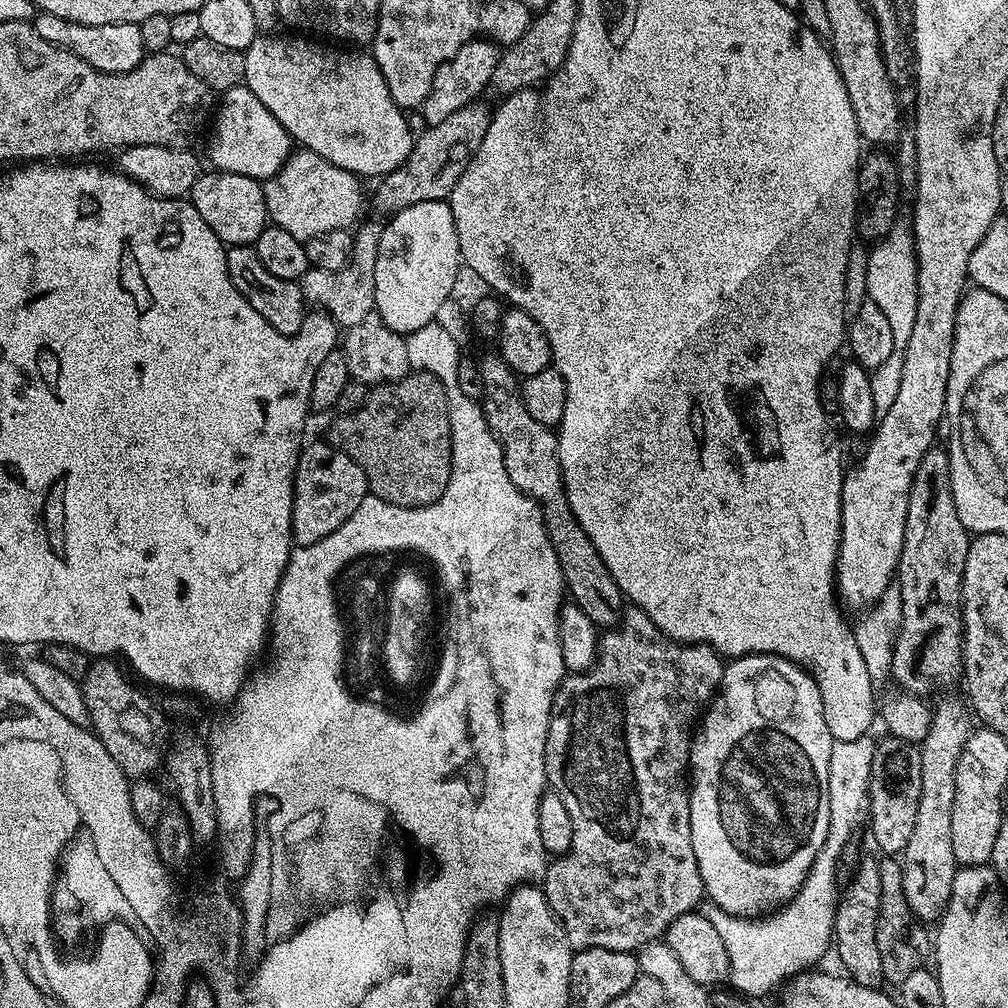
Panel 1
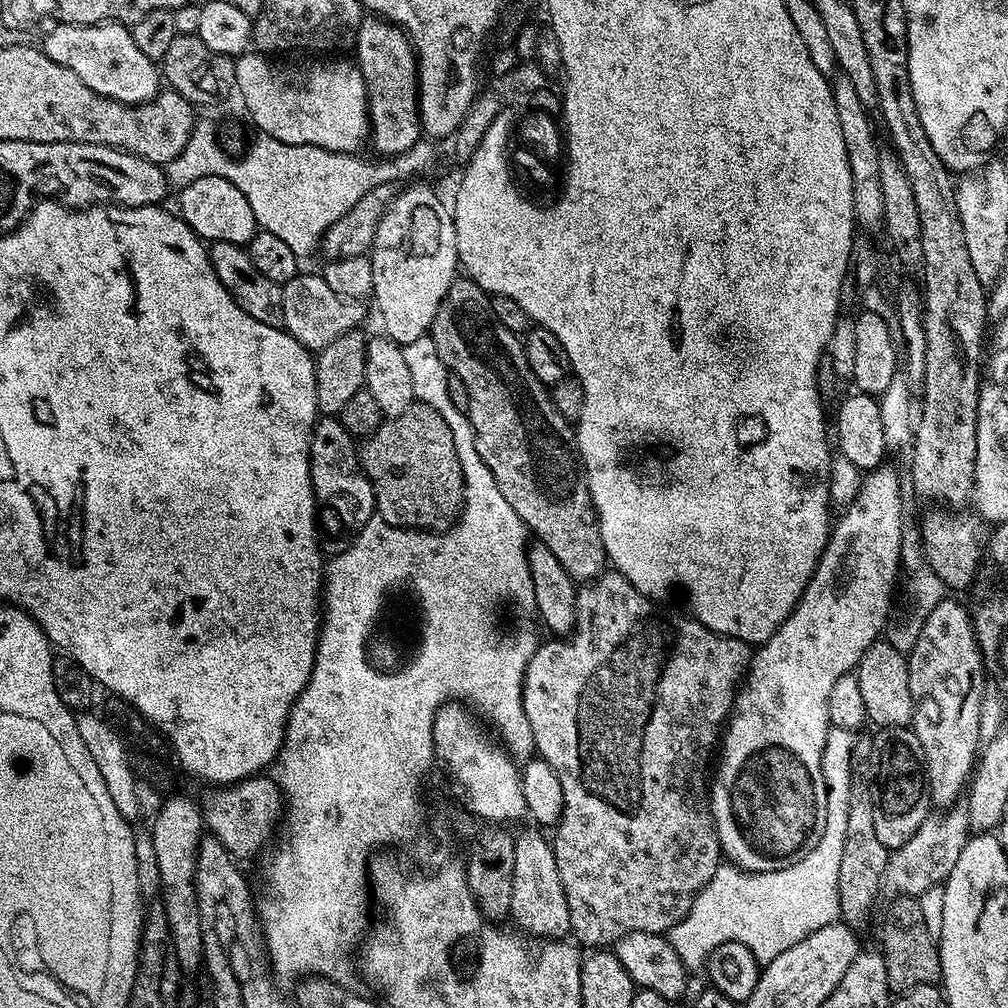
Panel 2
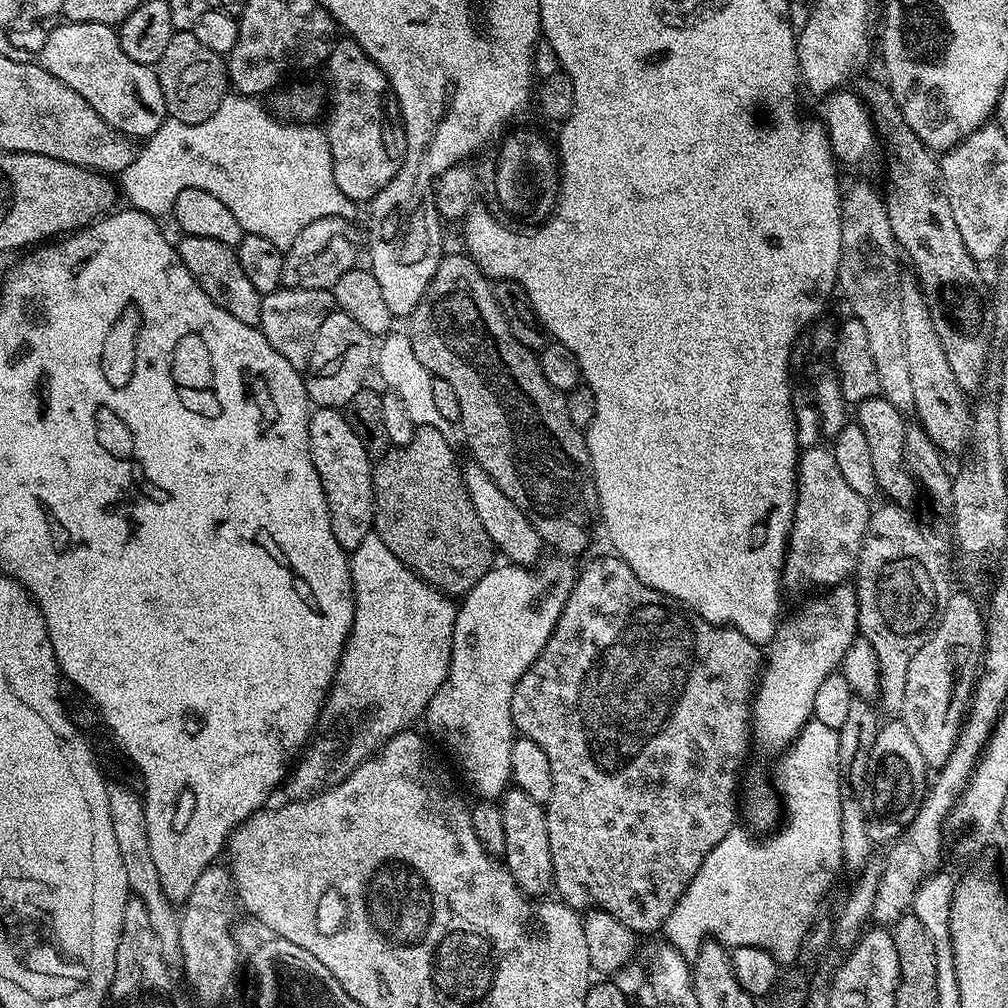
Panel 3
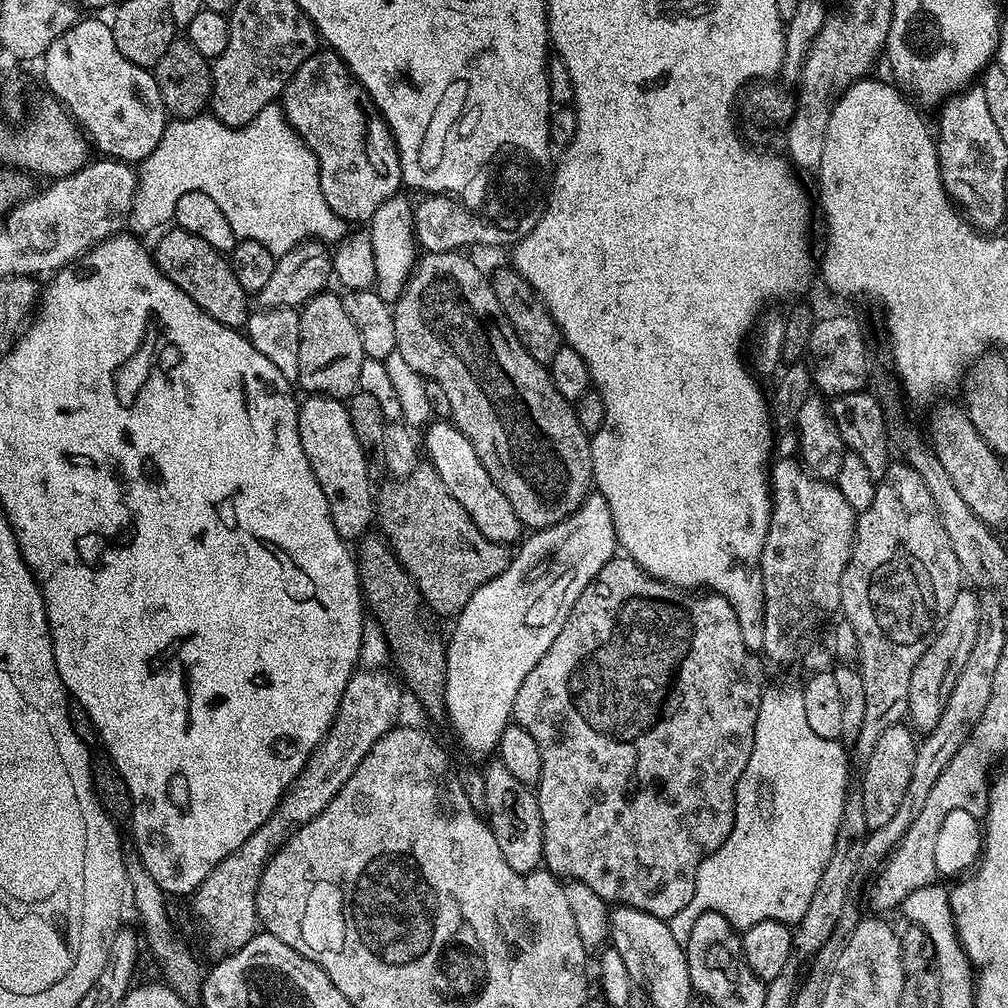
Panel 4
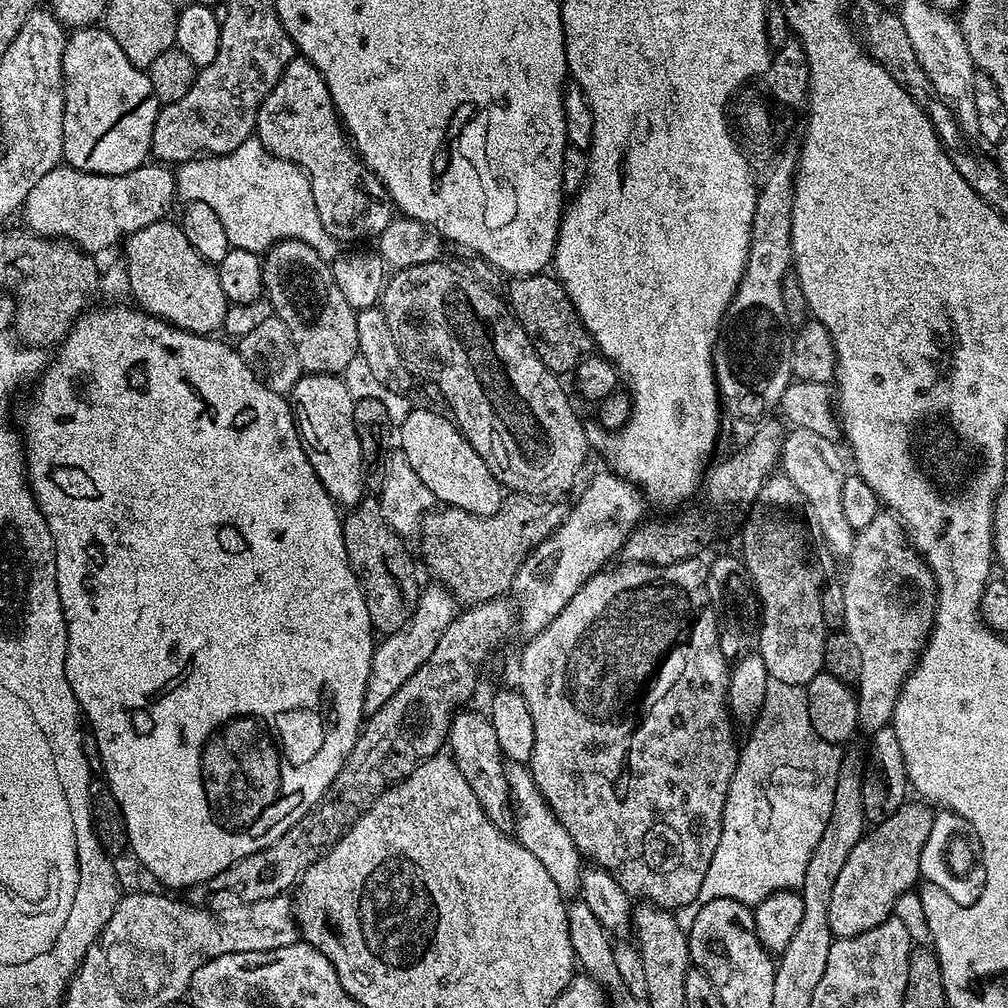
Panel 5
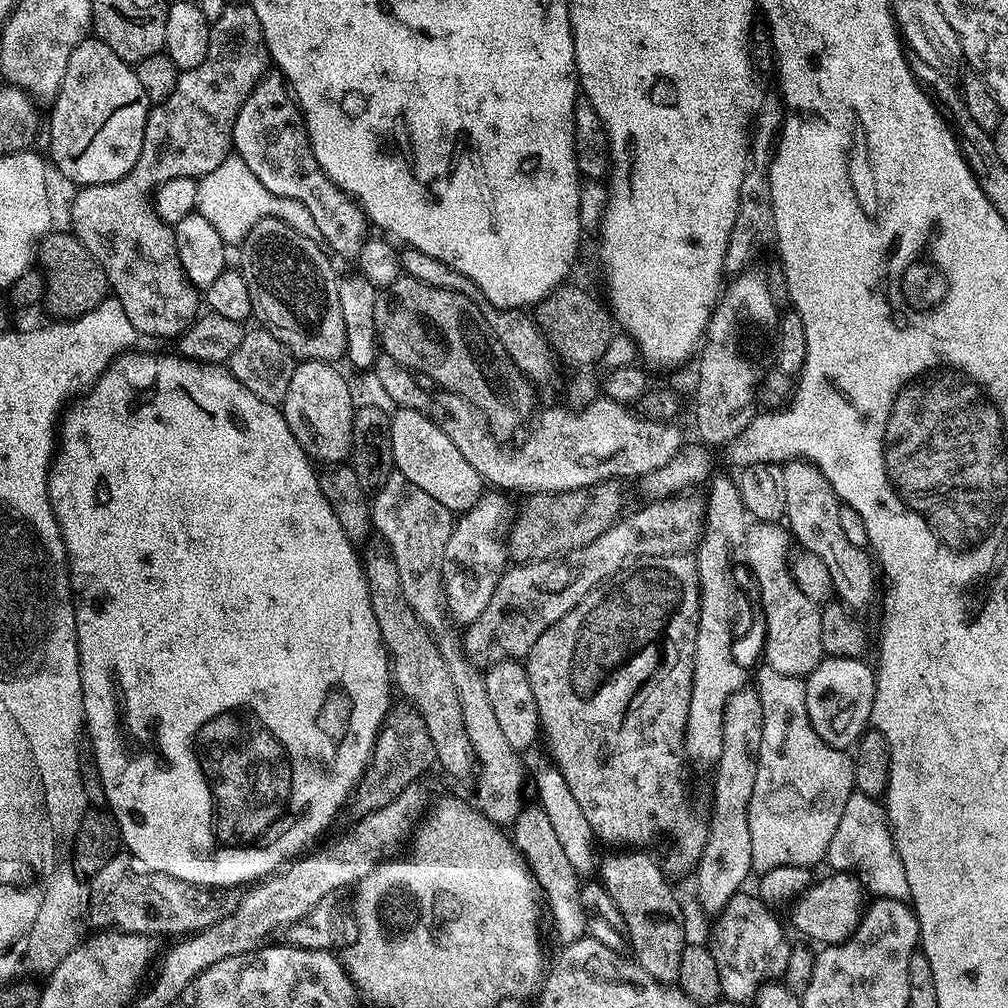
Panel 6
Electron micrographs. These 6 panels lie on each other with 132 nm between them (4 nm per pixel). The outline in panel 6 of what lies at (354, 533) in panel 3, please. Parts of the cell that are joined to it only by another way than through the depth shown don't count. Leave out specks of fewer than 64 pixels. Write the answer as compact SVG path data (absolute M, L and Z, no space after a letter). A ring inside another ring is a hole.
M301 360L292 371L282 411L294 438L308 459L335 466L352 455L352 419L356 413L350 398L348 380L327 360Z

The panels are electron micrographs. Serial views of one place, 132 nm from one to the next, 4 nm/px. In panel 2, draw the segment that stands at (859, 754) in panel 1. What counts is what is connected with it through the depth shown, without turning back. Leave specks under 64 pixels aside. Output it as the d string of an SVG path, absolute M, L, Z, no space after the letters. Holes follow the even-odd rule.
M829 727L826 744L820 758L821 772L826 787L826 822L822 838L798 862L773 872L745 872L731 862L721 863L716 876L699 892L690 906L690 910L666 934L670 946L678 954L678 958L688 970L703 969L708 955L722 942L742 942L749 948L754 958L767 962L778 958L782 950L790 950L794 942L802 942L814 930L822 930L822 926L830 926L840 920L840 899L838 898L838 865L842 863L842 845L845 841L846 818L850 810L850 794L852 793L852 742L854 736L849 729Z

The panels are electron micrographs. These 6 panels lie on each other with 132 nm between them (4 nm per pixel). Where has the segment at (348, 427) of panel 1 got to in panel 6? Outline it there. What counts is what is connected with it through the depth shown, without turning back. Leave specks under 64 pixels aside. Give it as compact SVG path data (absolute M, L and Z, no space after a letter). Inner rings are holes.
M605 482L569 492L529 495L528 505L513 522L512 533L506 536L511 555L516 555L516 560L520 562L551 560L563 557L563 552L572 552L575 548L577 551L594 542L594 538L611 528L621 515L618 485L616 482Z

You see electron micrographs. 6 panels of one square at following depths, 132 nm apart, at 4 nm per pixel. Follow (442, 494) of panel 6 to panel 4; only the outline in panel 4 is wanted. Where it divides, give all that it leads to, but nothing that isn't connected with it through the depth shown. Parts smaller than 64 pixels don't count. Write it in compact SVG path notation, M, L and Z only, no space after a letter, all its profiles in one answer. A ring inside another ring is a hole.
M432 422L423 429L423 432L422 452L427 463L432 465L438 478L442 478L442 482L446 482L446 490L450 490L450 494L454 494L454 498L458 498L462 510L466 510L466 514L470 514L474 526L478 526L478 530L482 530L482 534L488 540L509 542L508 540L517 539L516 541L519 541L522 525L518 514L514 514L514 506L510 506L510 502L506 502L506 494L502 494L502 490L498 490L494 478L490 478L486 466L482 466L482 462L478 458L478 454L474 454L474 446L470 446L468 439L458 431L455 424Z

